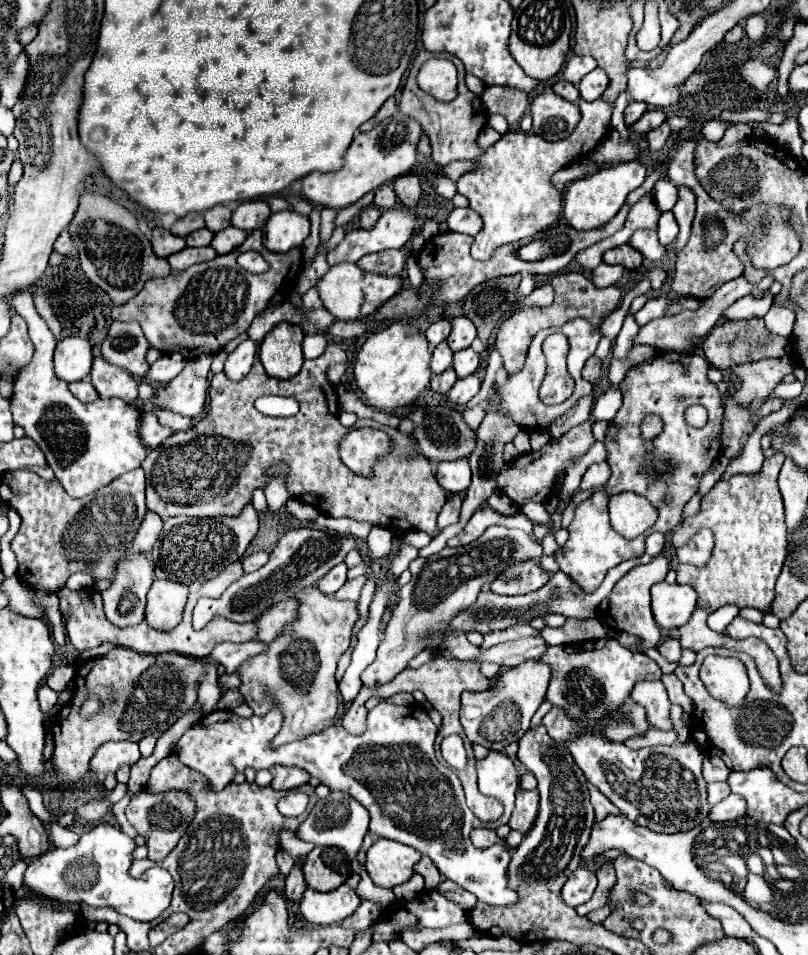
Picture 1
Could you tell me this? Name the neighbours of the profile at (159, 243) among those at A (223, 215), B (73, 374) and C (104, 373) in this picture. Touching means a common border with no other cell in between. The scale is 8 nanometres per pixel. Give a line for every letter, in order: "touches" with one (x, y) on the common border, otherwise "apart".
A: apart
B: apart
C: apart

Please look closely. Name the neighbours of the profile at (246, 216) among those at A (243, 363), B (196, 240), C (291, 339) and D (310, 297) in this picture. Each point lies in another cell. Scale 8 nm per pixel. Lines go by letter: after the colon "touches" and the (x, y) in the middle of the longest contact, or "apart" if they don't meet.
A: apart
B: apart
C: apart
D: apart

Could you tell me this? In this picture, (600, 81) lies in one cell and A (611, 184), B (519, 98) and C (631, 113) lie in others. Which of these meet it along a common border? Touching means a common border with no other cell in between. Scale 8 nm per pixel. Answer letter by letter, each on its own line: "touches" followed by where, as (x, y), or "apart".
A: apart
B: apart
C: apart

